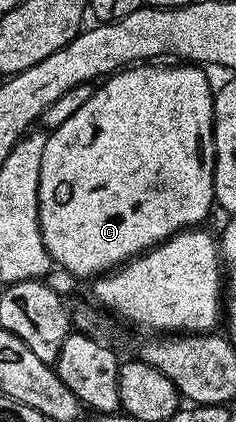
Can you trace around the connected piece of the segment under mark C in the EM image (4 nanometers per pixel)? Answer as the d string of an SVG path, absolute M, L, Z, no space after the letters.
M137 63L132 67L126 67L102 80L97 88L94 88L91 99L87 99L87 103L83 103L83 107L79 107L79 111L75 111L75 115L71 115L71 119L67 119L67 123L63 123L59 128L52 130L48 134L49 138L43 141L43 167L39 171L39 227L43 235L43 243L47 247L47 251L52 255L54 262L58 266L61 265L69 273L74 273L77 277L96 278L98 275L104 275L120 266L122 263L134 258L139 253L153 248L154 245L161 241L167 240L168 237L174 237L176 233L180 233L183 229L192 229L202 224L201 220L209 213L209 208L214 208L215 198L213 196L213 99L215 96L214 86L209 86L209 77L204 68L198 67L193 63L169 63L173 65L161 65L165 63Z

